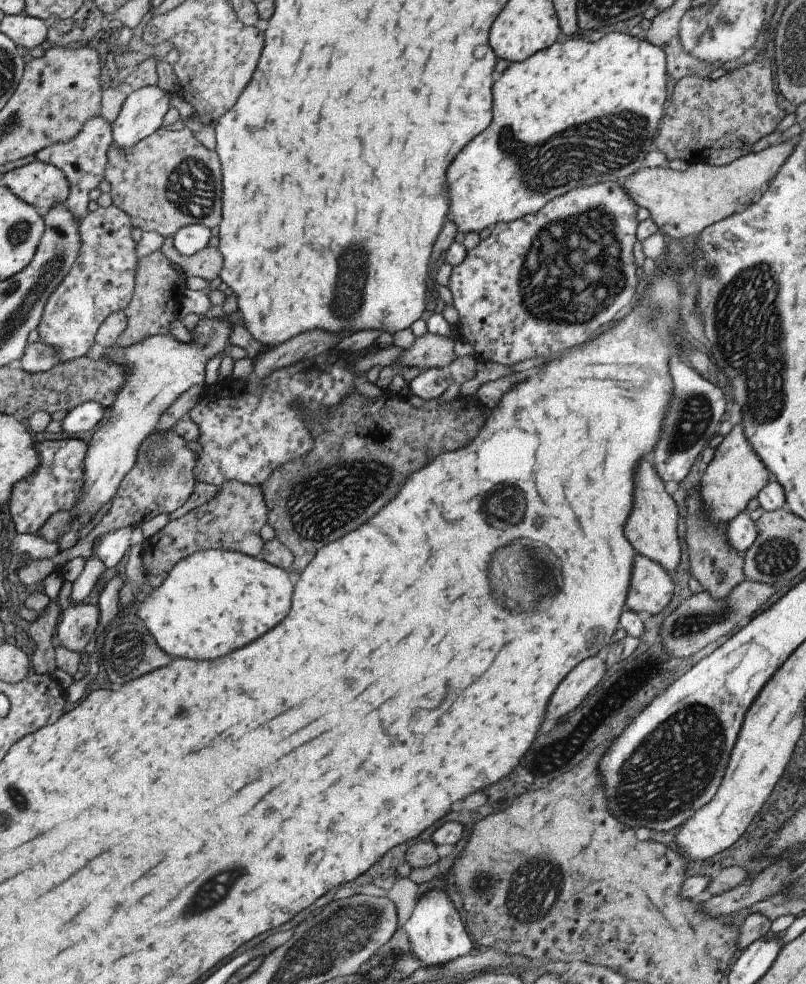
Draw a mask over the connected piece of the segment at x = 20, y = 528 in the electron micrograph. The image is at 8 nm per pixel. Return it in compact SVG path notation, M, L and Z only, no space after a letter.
M71 437L35 442L35 452L39 458L35 474L31 472L27 478L15 482L9 494L7 510L18 534L35 535L50 516L60 516L75 506L83 486L83 458L86 449L87 443Z

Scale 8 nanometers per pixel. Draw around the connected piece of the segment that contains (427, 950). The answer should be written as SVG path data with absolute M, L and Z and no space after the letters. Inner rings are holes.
M425 885L425 894L420 894L416 899L411 916L407 921L400 923L407 934L407 948L412 958L423 962L423 966L439 966L469 954L472 948L468 933L461 923L456 908L450 902L446 892L441 892L441 887Z

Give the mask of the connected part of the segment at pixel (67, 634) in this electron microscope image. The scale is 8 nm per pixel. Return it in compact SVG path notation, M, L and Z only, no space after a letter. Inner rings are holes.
M72 604L65 610L61 610L55 628L59 646L79 653L88 649L93 643L98 619L98 607Z

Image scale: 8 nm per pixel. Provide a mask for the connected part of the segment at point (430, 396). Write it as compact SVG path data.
M432 367L419 373L408 384L411 395L423 401L436 400L450 385L450 377L445 368Z

